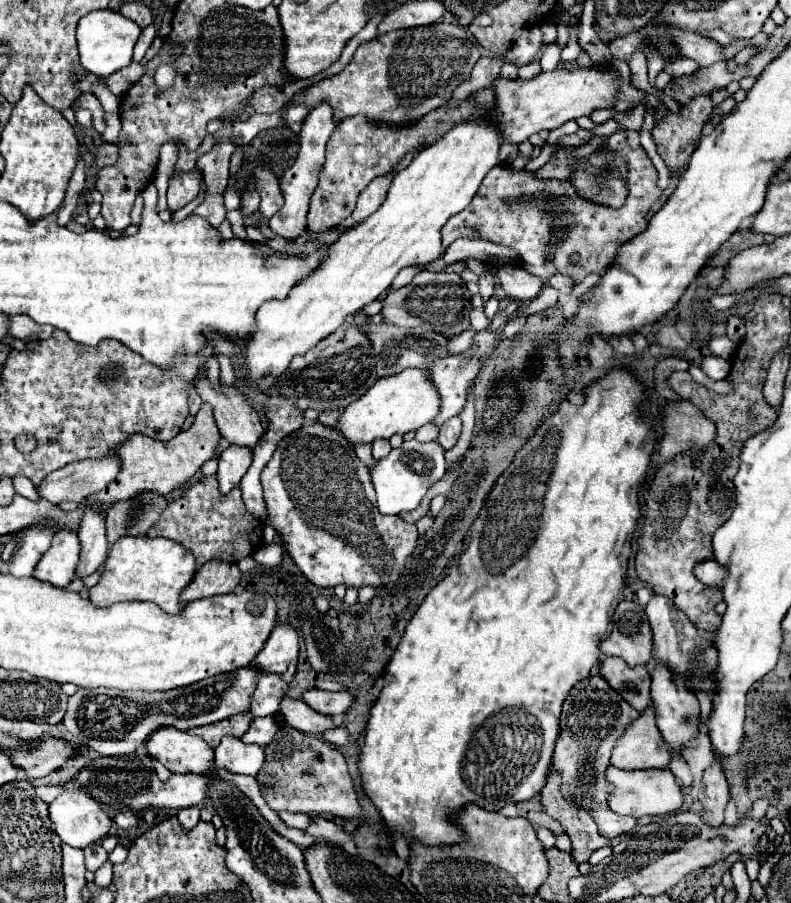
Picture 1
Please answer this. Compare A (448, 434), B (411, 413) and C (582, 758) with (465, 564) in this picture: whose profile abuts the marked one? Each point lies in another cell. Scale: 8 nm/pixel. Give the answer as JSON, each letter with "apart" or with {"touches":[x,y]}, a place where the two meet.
{"A":"apart","B":"apart","C":{"touches":[569,692]}}

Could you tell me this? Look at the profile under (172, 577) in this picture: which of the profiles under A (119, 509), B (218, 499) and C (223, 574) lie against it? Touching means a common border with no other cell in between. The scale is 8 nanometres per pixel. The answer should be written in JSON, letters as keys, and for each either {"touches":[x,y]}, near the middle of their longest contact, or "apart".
{"A":{"touches":[127,535]},"B":{"touches":[179,543]},"C":{"touches":[185,587]}}

